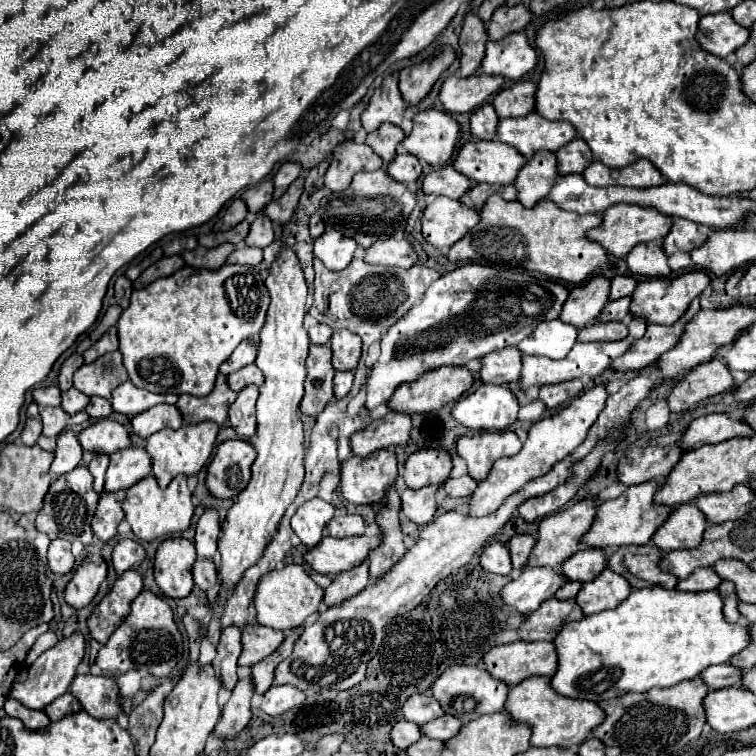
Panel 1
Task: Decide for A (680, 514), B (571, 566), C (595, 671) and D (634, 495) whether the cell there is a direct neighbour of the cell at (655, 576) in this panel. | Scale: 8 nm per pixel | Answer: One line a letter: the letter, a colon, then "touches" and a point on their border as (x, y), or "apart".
A: touches (656, 547)
B: touches (606, 559)
C: touches (654, 586)
D: touches (629, 545)

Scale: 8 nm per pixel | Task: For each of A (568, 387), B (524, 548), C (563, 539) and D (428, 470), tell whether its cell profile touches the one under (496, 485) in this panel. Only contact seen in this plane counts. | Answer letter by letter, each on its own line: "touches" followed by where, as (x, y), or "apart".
A: touches (567, 403)
B: apart
C: apart
D: apart

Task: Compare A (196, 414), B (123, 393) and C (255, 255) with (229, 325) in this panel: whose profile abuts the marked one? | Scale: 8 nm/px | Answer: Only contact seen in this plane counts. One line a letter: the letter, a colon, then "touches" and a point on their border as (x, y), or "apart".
A: touches (201, 396)
B: touches (150, 389)
C: touches (242, 264)

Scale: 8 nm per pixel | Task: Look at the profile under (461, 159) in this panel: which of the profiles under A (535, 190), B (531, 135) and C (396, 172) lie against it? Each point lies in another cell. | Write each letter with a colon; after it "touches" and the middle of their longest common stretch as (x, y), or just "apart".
A: touches (518, 171)
B: touches (512, 147)
C: apart

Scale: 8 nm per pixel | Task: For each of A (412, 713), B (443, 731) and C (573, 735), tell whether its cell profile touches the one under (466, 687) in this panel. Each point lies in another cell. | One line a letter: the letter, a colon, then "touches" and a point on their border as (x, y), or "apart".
A: touches (437, 702)
B: touches (454, 716)
C: touches (505, 699)

